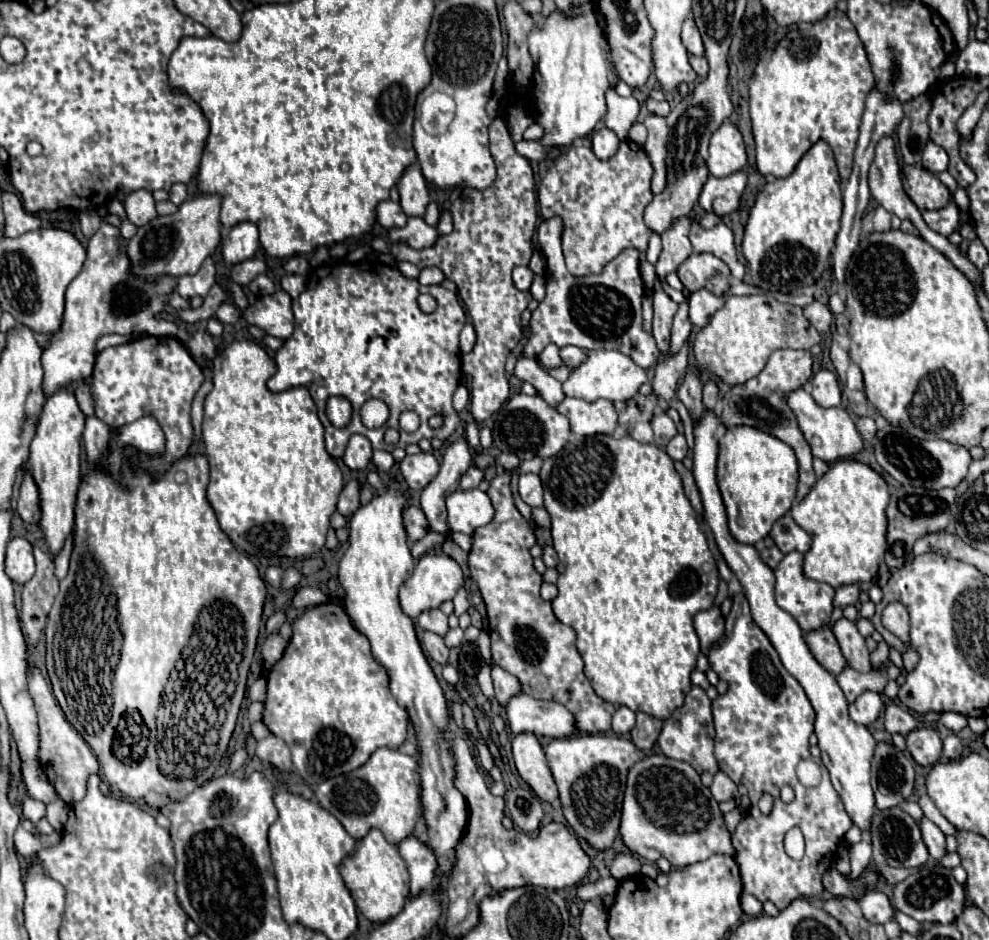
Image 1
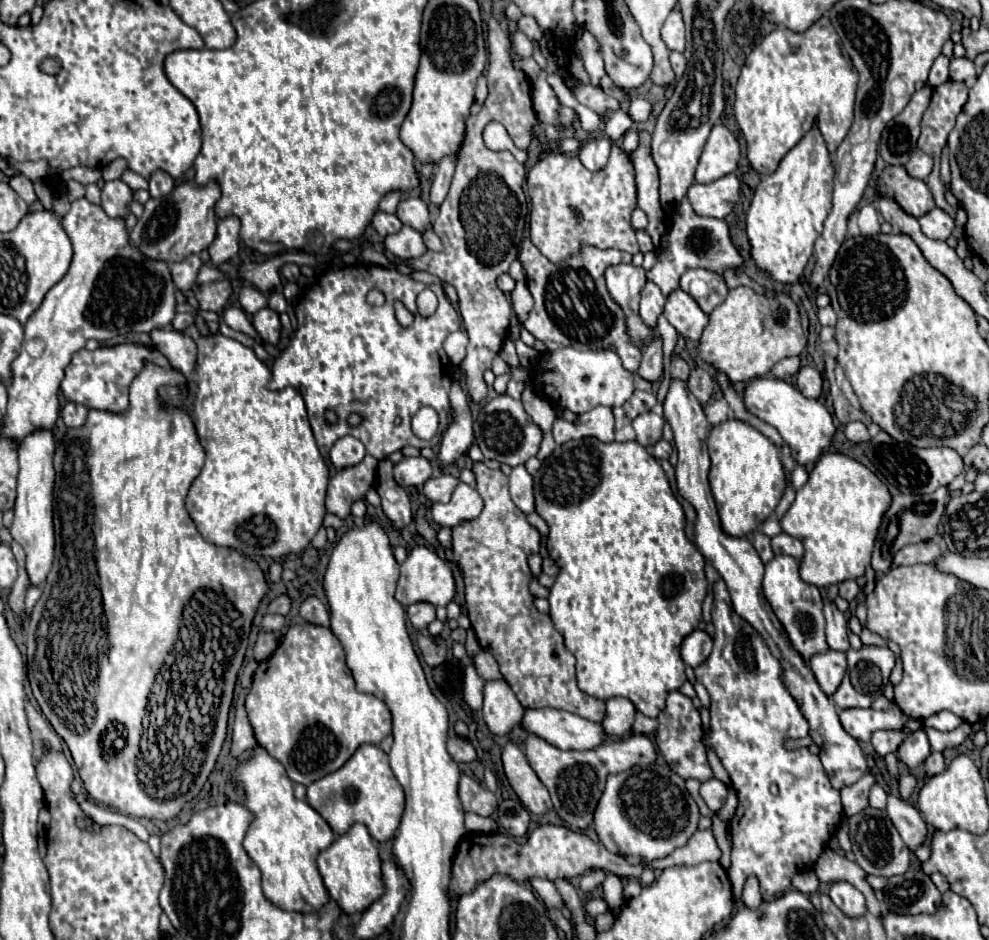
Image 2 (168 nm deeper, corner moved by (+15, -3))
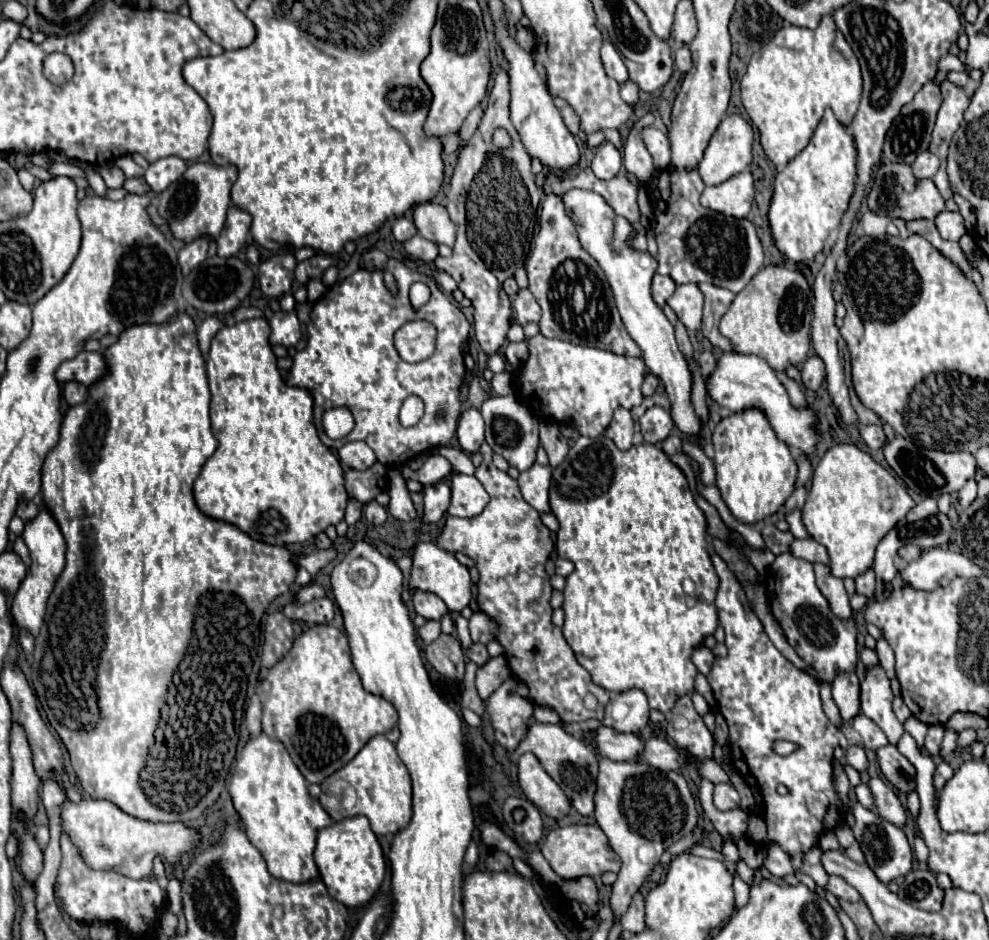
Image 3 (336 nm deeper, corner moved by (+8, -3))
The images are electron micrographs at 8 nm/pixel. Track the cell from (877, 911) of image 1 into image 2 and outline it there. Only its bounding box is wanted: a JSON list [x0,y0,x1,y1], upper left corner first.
[830,881,866,917]

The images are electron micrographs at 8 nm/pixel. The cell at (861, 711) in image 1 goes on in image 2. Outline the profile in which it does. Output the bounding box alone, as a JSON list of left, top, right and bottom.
[840,705,908,741]

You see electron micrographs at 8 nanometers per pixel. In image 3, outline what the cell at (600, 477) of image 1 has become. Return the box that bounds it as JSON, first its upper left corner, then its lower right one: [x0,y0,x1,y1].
[549,435,719,713]

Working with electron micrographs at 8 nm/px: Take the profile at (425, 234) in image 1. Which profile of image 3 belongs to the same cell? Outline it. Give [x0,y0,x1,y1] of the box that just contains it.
[403,235,439,263]

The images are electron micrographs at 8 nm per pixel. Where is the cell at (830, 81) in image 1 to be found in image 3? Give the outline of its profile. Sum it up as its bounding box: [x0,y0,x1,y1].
[741,15,863,167]

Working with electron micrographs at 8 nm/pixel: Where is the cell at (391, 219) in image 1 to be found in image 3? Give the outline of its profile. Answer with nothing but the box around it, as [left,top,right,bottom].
[391,215,417,243]

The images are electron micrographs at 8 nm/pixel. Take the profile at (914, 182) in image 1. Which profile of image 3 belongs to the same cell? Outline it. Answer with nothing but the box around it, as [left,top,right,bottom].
[867,163,945,221]

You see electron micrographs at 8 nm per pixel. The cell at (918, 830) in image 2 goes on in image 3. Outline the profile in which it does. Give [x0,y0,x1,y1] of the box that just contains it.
[869,777,907,827]

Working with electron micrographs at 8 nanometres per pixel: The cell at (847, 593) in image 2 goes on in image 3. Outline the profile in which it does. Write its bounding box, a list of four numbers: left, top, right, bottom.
[855,569,876,599]

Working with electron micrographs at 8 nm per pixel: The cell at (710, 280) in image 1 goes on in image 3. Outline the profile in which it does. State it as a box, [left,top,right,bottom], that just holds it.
[699,283,735,351]

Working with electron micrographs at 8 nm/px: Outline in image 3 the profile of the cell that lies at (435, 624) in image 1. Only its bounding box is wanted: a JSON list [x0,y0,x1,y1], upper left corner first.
[413,591,447,621]

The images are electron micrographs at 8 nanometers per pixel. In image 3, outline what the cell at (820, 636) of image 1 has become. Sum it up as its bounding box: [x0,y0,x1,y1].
[831,673,859,721]

